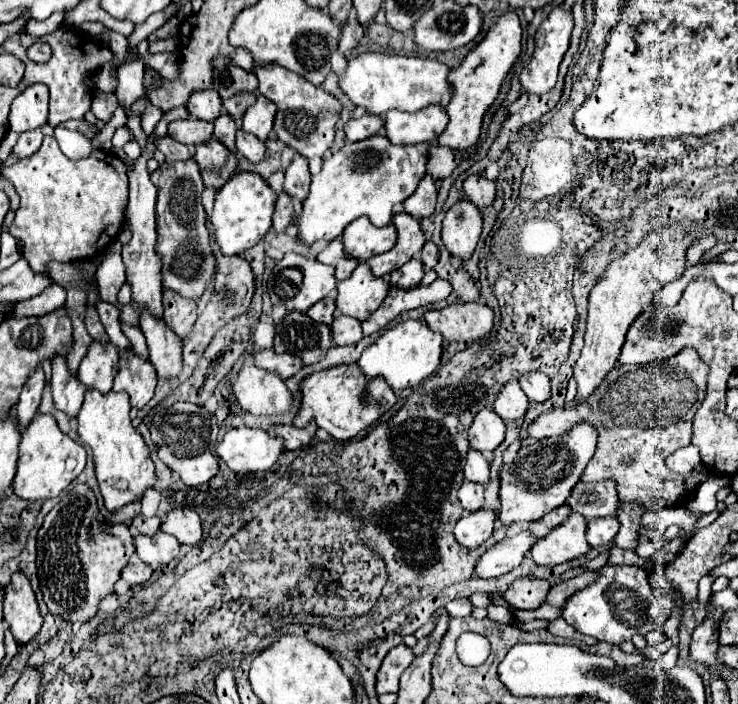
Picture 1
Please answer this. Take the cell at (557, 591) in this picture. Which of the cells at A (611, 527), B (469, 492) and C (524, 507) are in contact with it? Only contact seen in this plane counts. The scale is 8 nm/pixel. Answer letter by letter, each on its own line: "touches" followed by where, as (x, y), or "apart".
A: apart
B: apart
C: apart

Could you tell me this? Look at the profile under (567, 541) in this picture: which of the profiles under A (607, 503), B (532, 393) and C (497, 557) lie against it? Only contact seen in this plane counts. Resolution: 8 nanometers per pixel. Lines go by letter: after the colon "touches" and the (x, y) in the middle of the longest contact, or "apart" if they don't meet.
A: touches (579, 514)
B: apart
C: touches (534, 546)

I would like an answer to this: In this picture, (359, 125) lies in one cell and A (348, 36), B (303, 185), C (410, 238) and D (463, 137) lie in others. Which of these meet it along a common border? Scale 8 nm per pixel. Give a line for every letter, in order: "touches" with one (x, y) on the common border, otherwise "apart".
A: apart
B: apart
C: apart
D: apart

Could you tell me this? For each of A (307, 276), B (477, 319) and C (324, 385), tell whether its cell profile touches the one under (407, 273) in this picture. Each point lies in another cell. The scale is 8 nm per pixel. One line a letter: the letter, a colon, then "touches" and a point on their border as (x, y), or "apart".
A: apart
B: apart
C: apart

